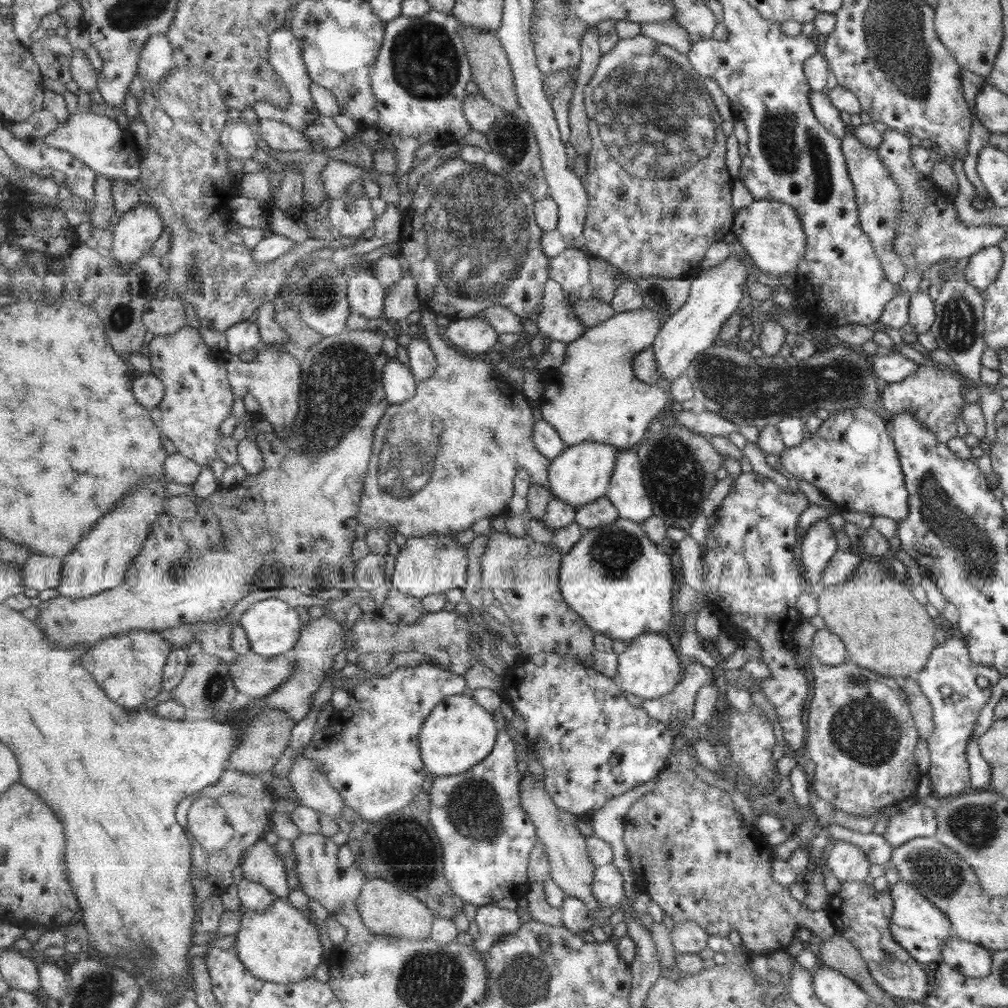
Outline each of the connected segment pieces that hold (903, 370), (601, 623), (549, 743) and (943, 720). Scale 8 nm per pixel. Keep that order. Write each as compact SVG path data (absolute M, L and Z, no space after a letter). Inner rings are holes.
M891 351L883 356L873 353L868 355L867 359L871 363L872 371L880 383L903 380L905 376L919 366L919 364L913 363L913 361L900 355L898 352Z
M620 516L615 522L601 525L597 528L588 529L581 527L582 537L577 544L562 558L560 568L560 586L562 587L563 598L570 603L571 608L580 614L585 622L597 633L605 634L613 640L622 640L629 644L634 638L641 637L643 634L664 633L667 628L672 628L673 623L673 588L675 588L675 578L673 578L673 562L668 556L668 552L662 550L658 543L646 533L646 530L638 522L627 520Z
M540 653L534 656L526 656L527 662L519 666L519 670L515 670L515 684L507 686L505 698L511 702L515 712L517 712L526 723L525 738L533 744L534 750L538 753L538 760L544 766L546 774L545 783L547 791L550 793L551 799L557 806L567 812L587 817L596 810L607 806L614 798L619 798L623 794L630 793L631 790L637 788L651 780L657 779L658 776L670 764L670 756L673 754L674 732L671 726L660 722L658 719L652 718L643 707L635 707L630 703L624 691L620 688L616 678L597 671L594 667L585 668L582 666L582 660L567 654L558 653Z
M949 636L941 643L935 644L924 668L913 678L932 708L933 731L926 739L929 766L925 774L930 780L932 794L941 801L971 790L968 765L965 761L965 745L973 736L973 726L977 722L980 710L989 702L991 690L1000 676L991 667L971 663L963 637ZM978 676L988 680L987 688L977 687L975 679ZM941 686L948 686L952 694L941 696Z

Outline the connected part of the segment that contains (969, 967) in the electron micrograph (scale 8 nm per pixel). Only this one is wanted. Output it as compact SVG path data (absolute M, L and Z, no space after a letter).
M951 935L940 948L940 960L955 972L971 978L983 978L990 973L990 951Z

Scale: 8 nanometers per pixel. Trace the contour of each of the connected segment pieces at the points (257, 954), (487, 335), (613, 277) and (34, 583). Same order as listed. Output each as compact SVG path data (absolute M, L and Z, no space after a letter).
M279 897L267 910L245 909L235 944L248 970L257 978L272 984L298 983L313 977L325 954L313 921L309 921L286 898Z
M469 318L452 320L447 327L445 337L449 343L458 350L475 357L483 357L483 353L490 352L493 346L499 342L499 333L483 319Z
M588 252L591 265L590 288L592 296L605 303L611 304L618 288L630 278L618 267L603 258Z
M33 554L23 564L24 585L36 591L57 589L62 579L64 557Z

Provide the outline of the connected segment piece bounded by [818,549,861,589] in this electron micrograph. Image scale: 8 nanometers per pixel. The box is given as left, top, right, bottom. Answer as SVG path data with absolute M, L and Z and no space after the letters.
M837 549L821 571L818 589L829 585L839 585L841 582L845 582L852 576L852 573L856 570L860 561L860 556L850 551Z

